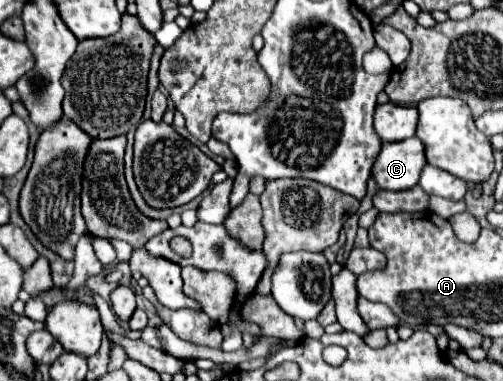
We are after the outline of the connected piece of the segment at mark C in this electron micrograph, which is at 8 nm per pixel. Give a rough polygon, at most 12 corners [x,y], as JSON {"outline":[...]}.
{"outline":[[416,136],[382,144],[372,178],[382,190],[418,184],[424,146]]}

